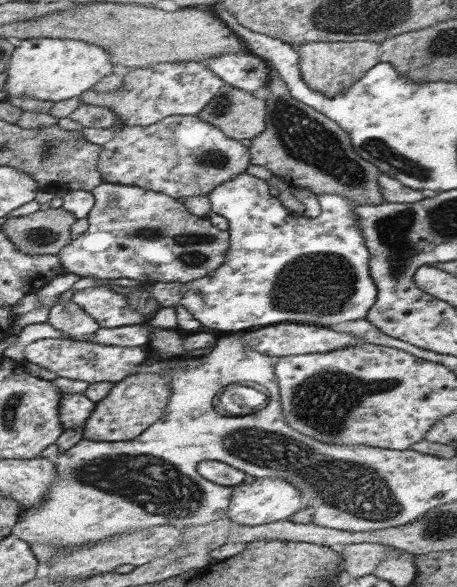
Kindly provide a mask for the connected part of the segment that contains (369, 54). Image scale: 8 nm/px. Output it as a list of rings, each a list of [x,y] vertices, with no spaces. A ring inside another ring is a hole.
[[[351,40],[338,42],[313,41],[300,44],[300,67],[309,87],[326,96],[339,95],[352,83],[372,69],[381,56],[381,42],[370,40]]]

